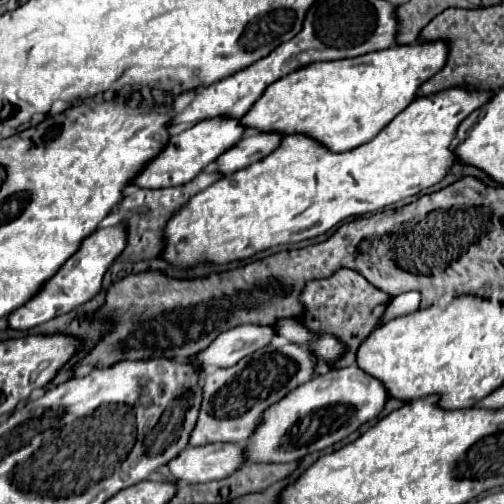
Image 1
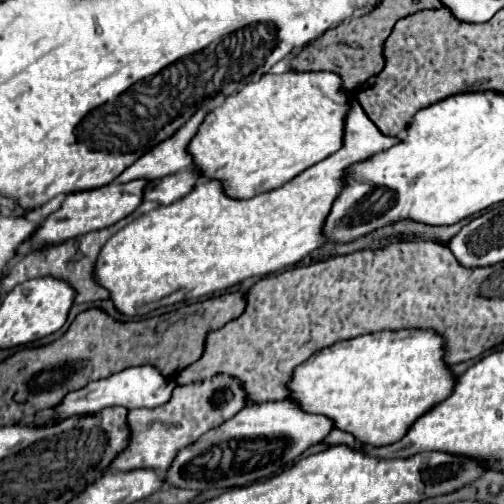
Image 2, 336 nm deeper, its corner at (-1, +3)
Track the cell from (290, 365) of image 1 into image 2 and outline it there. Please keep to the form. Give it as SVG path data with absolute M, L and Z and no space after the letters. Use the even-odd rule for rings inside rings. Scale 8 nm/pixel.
M216 373L216 377L194 381L188 385L178 385L172 393L172 399L154 409L132 409L128 413L128 421L132 421L132 445L112 461L112 467L124 469L140 469L150 467L158 473L166 473L182 447L192 445L206 431L222 425L230 417L234 417L248 401L248 393L242 387L238 377Z

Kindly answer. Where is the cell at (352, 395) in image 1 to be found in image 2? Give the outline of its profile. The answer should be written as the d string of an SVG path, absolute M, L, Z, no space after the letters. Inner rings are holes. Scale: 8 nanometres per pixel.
M292 399L252 403L236 417L224 421L224 425L204 433L204 437L188 445L188 449L182 449L166 477L170 485L198 491L250 485L252 481L282 473L308 447L320 443L332 427L334 421L330 417L308 413Z

